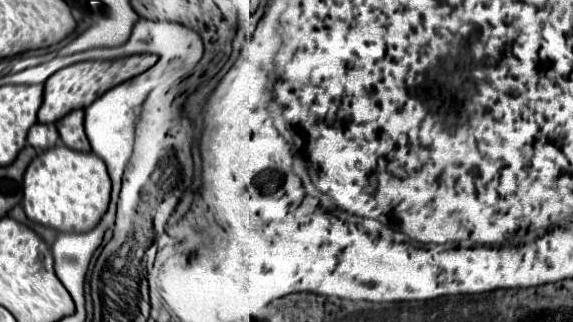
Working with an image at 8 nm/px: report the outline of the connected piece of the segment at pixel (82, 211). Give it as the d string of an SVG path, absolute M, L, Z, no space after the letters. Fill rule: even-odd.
M67 146L49 148L35 156L23 180L23 210L29 220L59 232L89 232L107 212L111 180L105 162L93 152L75 152Z

